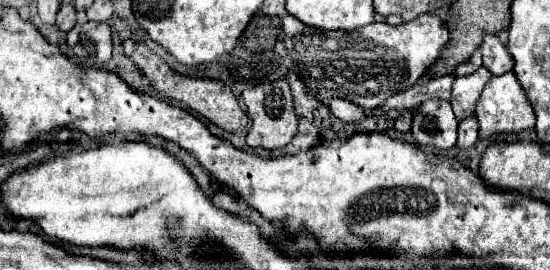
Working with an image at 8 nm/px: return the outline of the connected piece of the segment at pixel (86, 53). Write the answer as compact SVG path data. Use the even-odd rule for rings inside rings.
M77 23L67 33L67 45L89 67L101 67L111 59L111 29L107 23Z

